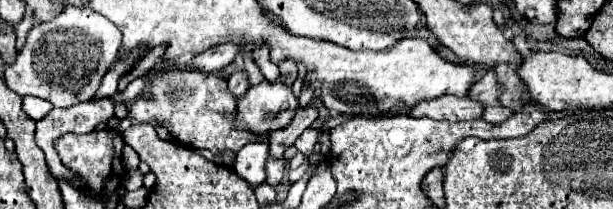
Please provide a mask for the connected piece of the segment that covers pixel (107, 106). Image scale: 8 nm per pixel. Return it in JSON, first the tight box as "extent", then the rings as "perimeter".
{"extent":[36,98,114,190],"perimeter":[[[100,98],[100,100],[90,100],[90,102],[84,102],[84,104],[78,104],[78,106],[72,106],[70,110],[62,110],[62,108],[54,108],[44,120],[40,120],[36,124],[36,142],[38,146],[46,152],[46,162],[48,162],[48,168],[50,168],[50,174],[56,178],[56,180],[66,180],[70,186],[74,186],[76,190],[80,190],[80,180],[76,176],[76,172],[70,172],[58,158],[58,152],[54,150],[54,140],[64,136],[66,132],[74,132],[74,134],[86,134],[86,132],[92,132],[98,124],[106,124],[114,114],[114,100],[112,98]]]}

